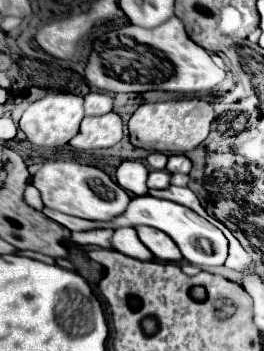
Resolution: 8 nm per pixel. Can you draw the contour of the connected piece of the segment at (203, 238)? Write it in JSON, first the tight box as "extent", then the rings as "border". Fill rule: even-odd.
{"extent":[43,195,227,267],"border":[[[145,195],[145,197],[133,197],[129,207],[125,209],[123,215],[111,219],[111,221],[103,221],[103,223],[97,223],[97,221],[89,221],[89,219],[81,219],[81,217],[71,217],[71,215],[65,215],[61,211],[53,211],[49,207],[43,207],[43,213],[57,221],[59,225],[67,227],[69,231],[89,231],[89,229],[117,229],[117,227],[139,227],[139,225],[149,225],[149,227],[155,227],[163,233],[167,233],[175,245],[179,247],[181,255],[193,263],[193,265],[199,265],[199,267],[207,267],[207,265],[223,265],[225,259],[227,259],[227,239],[225,235],[213,225],[209,223],[207,219],[203,219],[201,215],[197,215],[195,211],[179,205],[179,203],[173,203],[173,201],[165,201],[165,199],[157,199],[157,197],[151,197],[151,195]]]}

